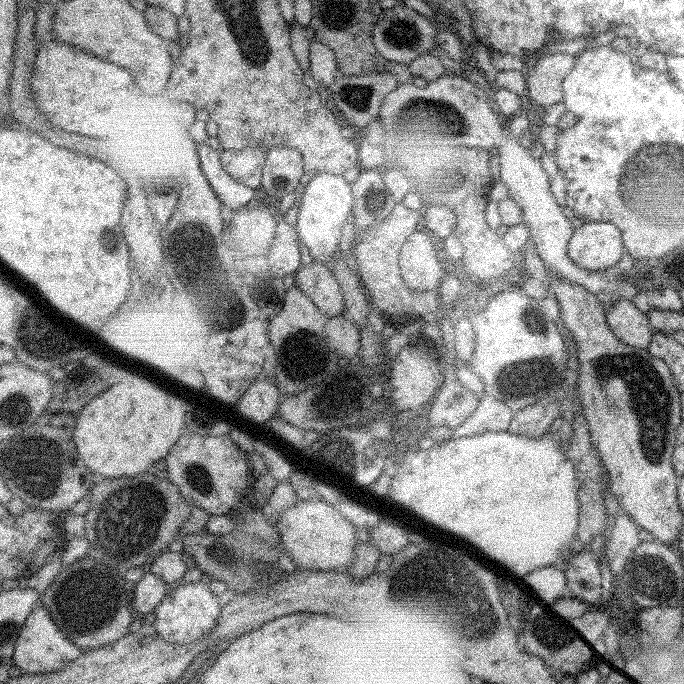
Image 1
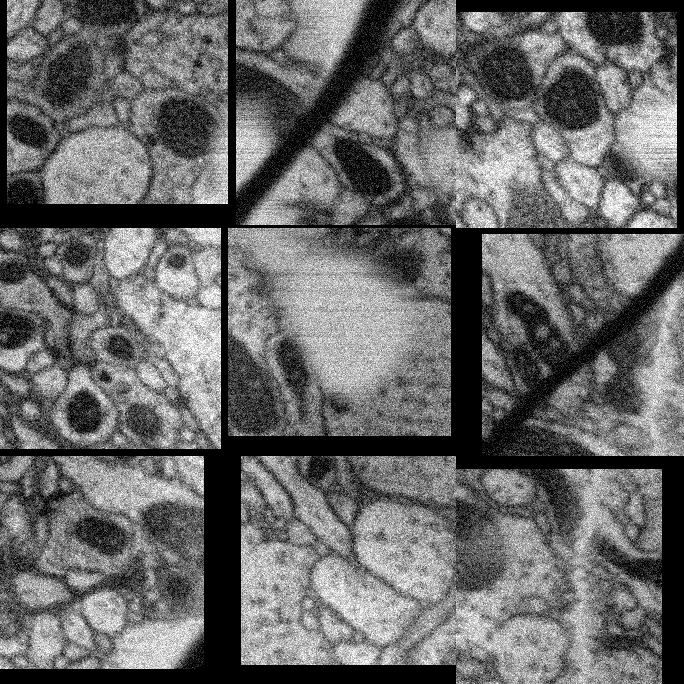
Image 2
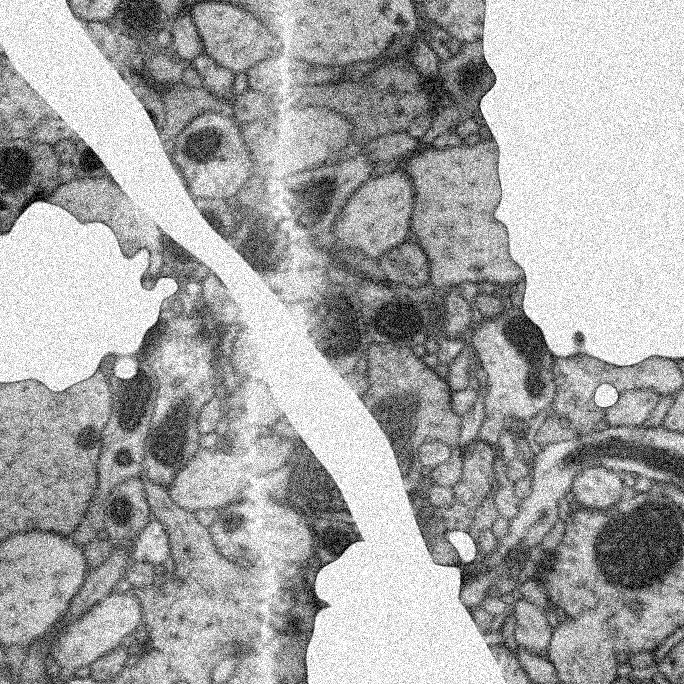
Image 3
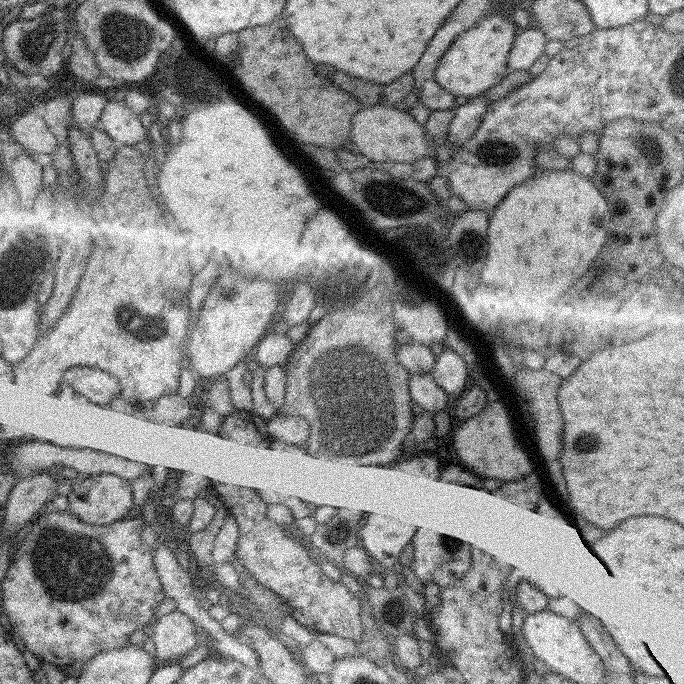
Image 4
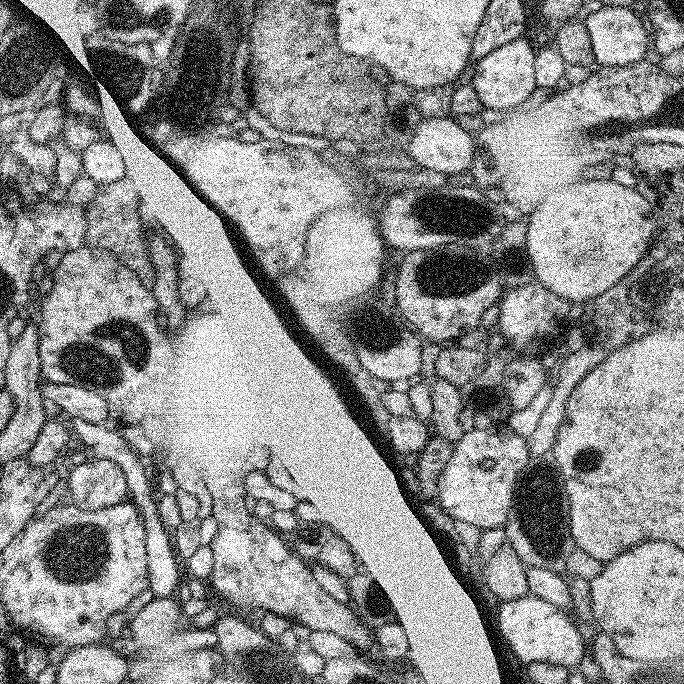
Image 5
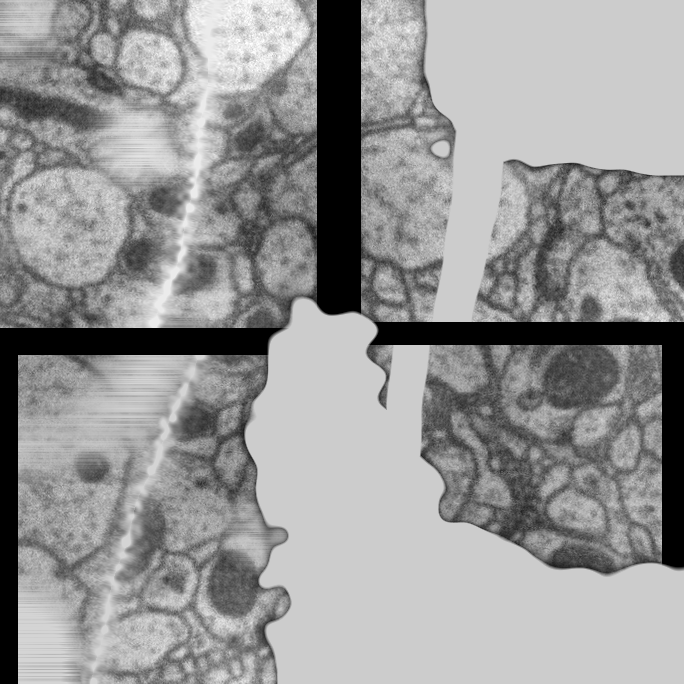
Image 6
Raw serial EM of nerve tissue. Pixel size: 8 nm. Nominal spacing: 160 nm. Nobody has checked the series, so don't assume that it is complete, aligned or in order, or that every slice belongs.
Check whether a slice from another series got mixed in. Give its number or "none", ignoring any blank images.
none

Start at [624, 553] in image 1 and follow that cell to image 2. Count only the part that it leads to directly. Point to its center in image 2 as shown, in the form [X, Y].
[47, 641]

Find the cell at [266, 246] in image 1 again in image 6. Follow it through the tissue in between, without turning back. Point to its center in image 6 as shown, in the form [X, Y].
[195, 508]

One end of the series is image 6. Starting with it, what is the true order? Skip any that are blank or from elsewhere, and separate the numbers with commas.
6, 5, 4, 3, 2, 1

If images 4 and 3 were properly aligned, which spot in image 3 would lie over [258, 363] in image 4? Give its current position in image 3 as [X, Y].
[473, 390]

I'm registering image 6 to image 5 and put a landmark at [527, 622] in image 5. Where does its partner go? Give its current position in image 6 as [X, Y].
[145, 634]

